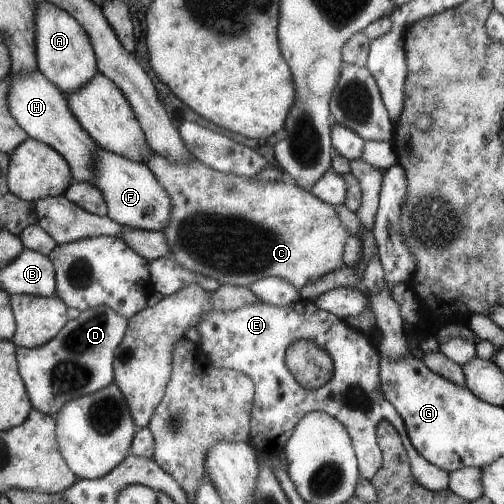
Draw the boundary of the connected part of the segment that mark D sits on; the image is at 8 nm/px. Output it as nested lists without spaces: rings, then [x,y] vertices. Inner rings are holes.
[[[107,305],[91,307],[82,311],[75,320],[70,320],[67,327],[60,332],[56,339],[42,347],[19,347],[19,362],[22,377],[26,382],[32,403],[36,409],[50,415],[58,415],[72,400],[95,394],[116,383],[115,364],[119,347],[126,339],[130,318],[123,316],[114,308]]]

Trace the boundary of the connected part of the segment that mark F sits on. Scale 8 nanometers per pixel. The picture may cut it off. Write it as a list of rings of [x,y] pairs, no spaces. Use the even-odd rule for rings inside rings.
[[[104,149],[95,153],[95,186],[102,190],[110,210],[110,217],[122,226],[146,231],[162,231],[171,215],[171,198],[146,163],[132,161],[126,156]]]

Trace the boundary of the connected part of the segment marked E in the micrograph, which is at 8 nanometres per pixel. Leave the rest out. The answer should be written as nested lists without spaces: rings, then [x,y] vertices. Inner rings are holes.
[[[301,299],[296,304],[284,307],[274,307],[265,303],[251,303],[233,311],[211,309],[201,315],[198,322],[200,333],[199,348],[210,359],[212,365],[220,369],[235,369],[246,373],[255,382],[255,405],[252,410],[250,446],[254,450],[260,450],[272,454],[279,454],[287,447],[288,440],[295,432],[296,426],[313,411],[323,411],[329,416],[335,417],[342,425],[346,426],[349,439],[354,444],[353,448],[357,456],[359,474],[364,479],[372,479],[382,466],[382,450],[379,449],[377,428],[380,422],[387,421],[399,432],[404,449],[411,464],[411,474],[423,488],[431,491],[444,491],[450,488],[450,474],[437,468],[433,463],[427,462],[414,449],[407,434],[407,426],[399,410],[385,397],[383,384],[381,383],[381,360],[375,342],[356,328],[347,324],[345,319],[336,317],[332,312],[322,311],[317,308],[312,300]],[[297,339],[302,341],[318,342],[320,346],[333,357],[336,370],[323,386],[316,389],[306,389],[300,384],[298,378],[291,372],[286,364],[287,348]]]

